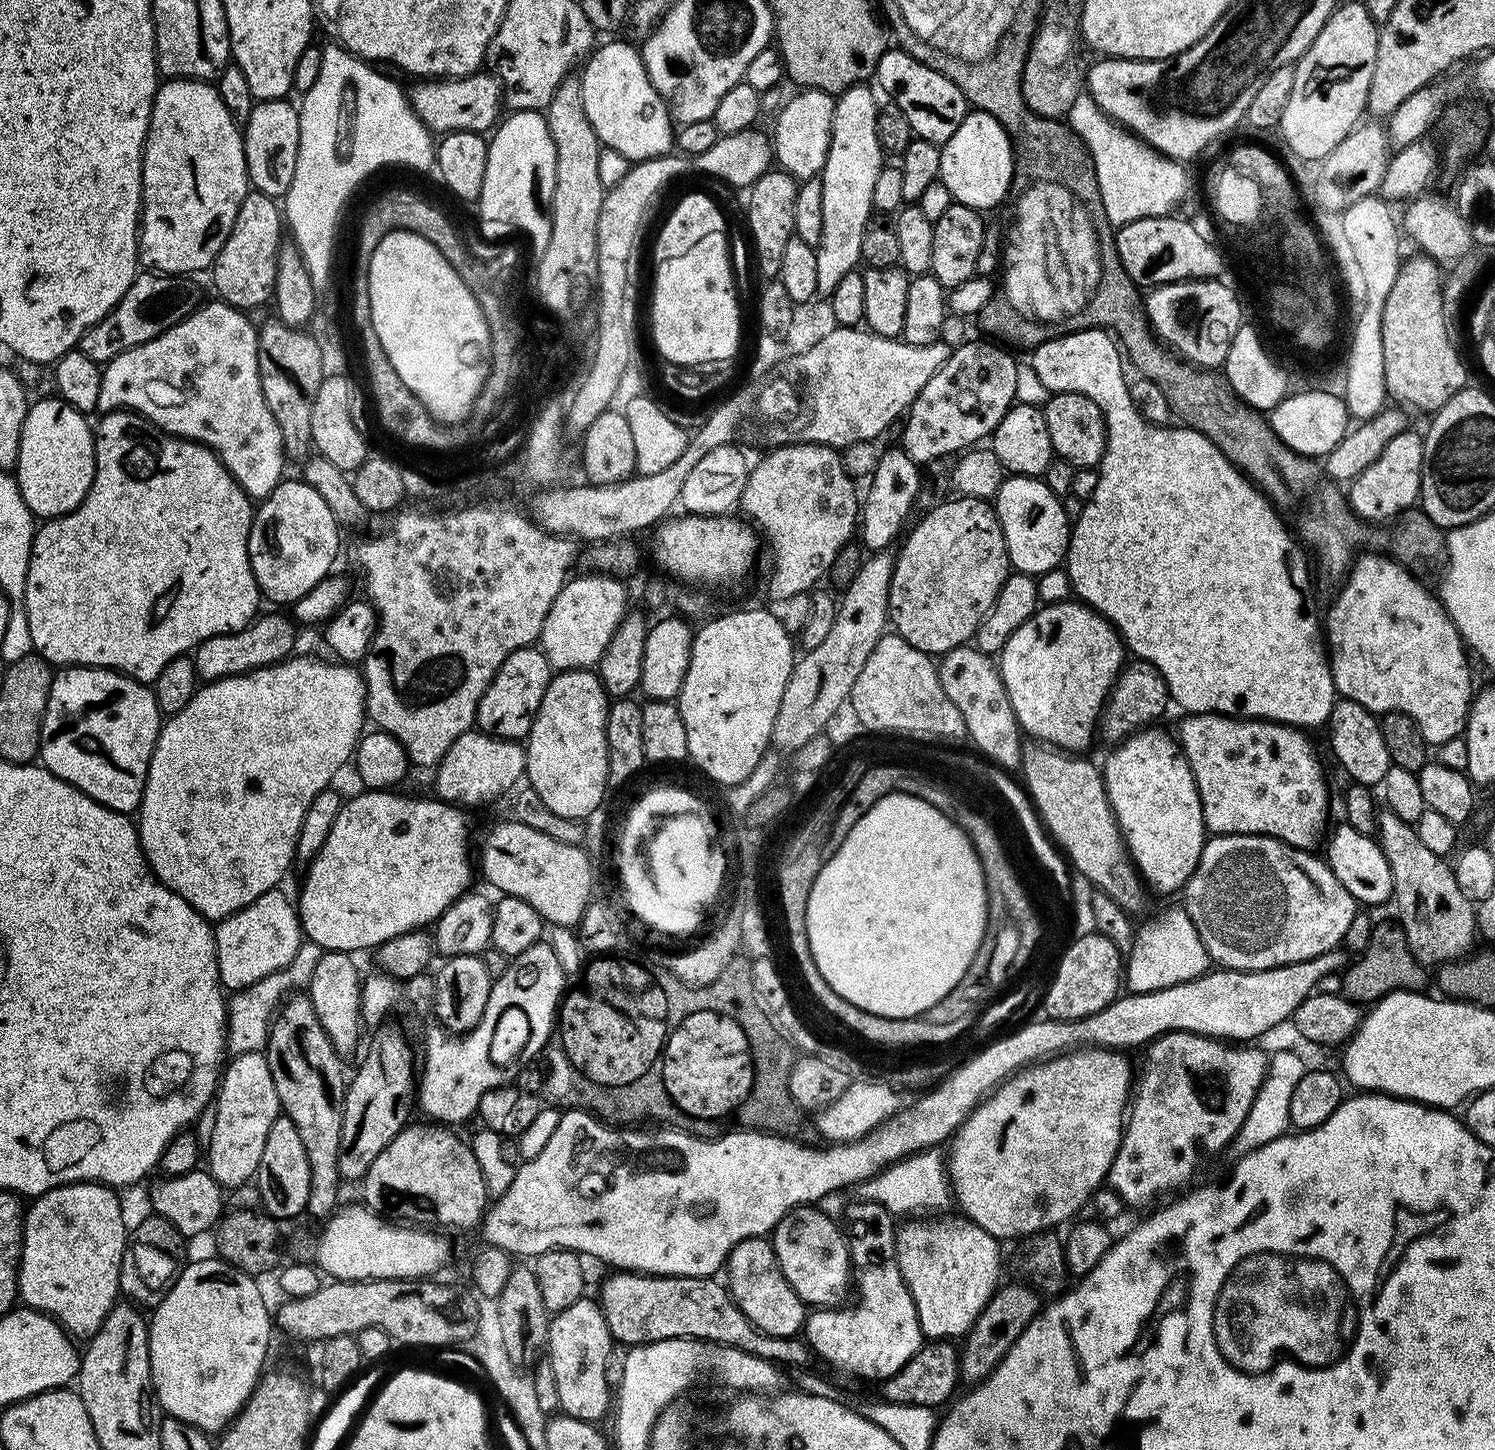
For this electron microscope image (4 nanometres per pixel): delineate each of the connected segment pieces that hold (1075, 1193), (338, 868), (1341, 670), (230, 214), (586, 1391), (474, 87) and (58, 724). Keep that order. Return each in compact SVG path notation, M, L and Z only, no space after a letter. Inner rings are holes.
M1081 1047L1079 1050L1068 1050L1063 1054L1055 1055L1043 1062L1033 1063L1023 1067L1015 1074L1004 1080L1002 1084L991 1094L986 1095L971 1114L964 1120L960 1128L956 1129L951 1137L952 1149L946 1152L946 1169L948 1183L951 1184L951 1195L955 1203L960 1203L959 1211L967 1219L973 1220L982 1230L986 1230L991 1236L1005 1238L1023 1238L1032 1232L1043 1232L1055 1229L1056 1224L1063 1220L1071 1221L1080 1207L1091 1201L1092 1193L1107 1181L1108 1172L1112 1168L1114 1158L1120 1149L1120 1143L1124 1137L1126 1123L1126 1105L1130 1100L1130 1089L1134 1084L1134 1064L1127 1060L1125 1053L1120 1050L1105 1050L1097 1047Z
M364 790L361 796L353 800L345 799L340 805L338 818L334 818L334 826L318 854L307 865L304 876L304 885L300 888L300 900L298 899L298 911L303 935L309 940L330 952L358 953L359 948L375 950L385 944L390 938L398 938L407 932L415 932L423 929L424 924L431 925L451 906L460 896L467 893L473 886L472 868L474 872L474 860L468 857L468 820L459 812L459 807L451 803L445 803L437 798L430 800L415 800L412 796L395 796L392 790Z
M1365 551L1363 554L1357 555L1354 563L1351 565L1350 571L1347 573L1346 579L1343 581L1344 589L1340 592L1340 597L1332 604L1332 609L1328 612L1328 620L1326 616L1326 648L1330 653L1330 663L1332 665L1332 677L1336 683L1337 693L1345 700L1353 700L1362 706L1366 706L1373 714L1383 714L1386 712L1405 712L1410 718L1414 718L1416 725L1422 730L1424 741L1430 746L1441 746L1451 739L1459 737L1464 731L1464 725L1468 723L1468 709L1472 707L1472 697L1474 695L1474 687L1472 688L1472 672L1468 669L1468 656L1466 653L1466 645L1461 639L1459 631L1455 628L1454 621L1448 616L1447 611L1433 593L1427 592L1411 571L1408 571L1403 565L1397 563L1396 560L1389 558L1384 554ZM1400 658L1414 658L1416 664L1406 664L1412 666L1412 670L1418 670L1424 676L1404 676L1398 672L1396 662Z
M168 78L157 87L156 96L152 99L148 136L144 140L142 186L142 223L138 228L139 267L165 274L192 274L188 272L211 269L250 191L244 137L237 121L223 104L219 91L211 83Z
M581 1298L570 1305L568 1309L563 1309L551 1317L546 1357L553 1364L554 1379L558 1386L558 1398L560 1399L559 1411L563 1415L596 1422L599 1421L599 1416L607 1408L610 1408L610 1398L608 1402L608 1359L612 1356L612 1347L614 1347L614 1341L608 1329L608 1323L595 1299Z
M481 70L459 78L424 78L406 95L416 116L433 134L445 132L487 133L501 119L502 85L495 75Z
M68 666L61 672L53 679L40 735L39 759L43 767L115 812L135 813L144 797L150 758L162 727L155 691L147 683L106 668Z

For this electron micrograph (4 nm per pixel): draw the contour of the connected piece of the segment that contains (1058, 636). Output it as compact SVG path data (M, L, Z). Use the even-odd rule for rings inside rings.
M1061 602L1041 609L1005 639L1008 641L1000 652L1000 660L998 656L1000 677L1006 686L1016 721L1033 741L1055 746L1069 754L1080 754L1084 752L1083 748L1091 746L1092 735L1095 732L1097 735L1098 721L1108 693L1125 663L1126 648L1116 628L1083 602Z

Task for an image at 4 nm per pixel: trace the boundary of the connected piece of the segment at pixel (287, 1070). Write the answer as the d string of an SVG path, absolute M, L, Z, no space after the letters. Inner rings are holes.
M308 994L289 995L280 1005L273 1019L272 1029L268 1031L266 1055L270 1066L270 1078L274 1078L274 1090L278 1090L283 1115L288 1116L294 1122L294 1126L298 1126L302 1146L306 1146L306 1162L310 1162L310 1182L312 1183L306 1209L307 1215L327 1218L337 1211L341 1203L339 1200L342 1177L338 1170L338 1150L342 1134L346 1075L344 1076L344 1068L340 1065L342 1057L331 1044Z

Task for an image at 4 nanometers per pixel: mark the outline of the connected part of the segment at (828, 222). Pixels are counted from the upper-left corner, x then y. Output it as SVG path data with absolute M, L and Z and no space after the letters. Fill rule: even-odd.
M868 86L848 88L839 93L836 100L836 112L832 116L832 142L824 170L819 175L822 184L822 226L820 244L816 248L816 287L824 294L831 294L838 282L842 282L842 278L854 271L859 265L856 263L862 260L863 236L874 212L874 182L878 182L882 167L882 149L876 133L877 111L878 103Z

